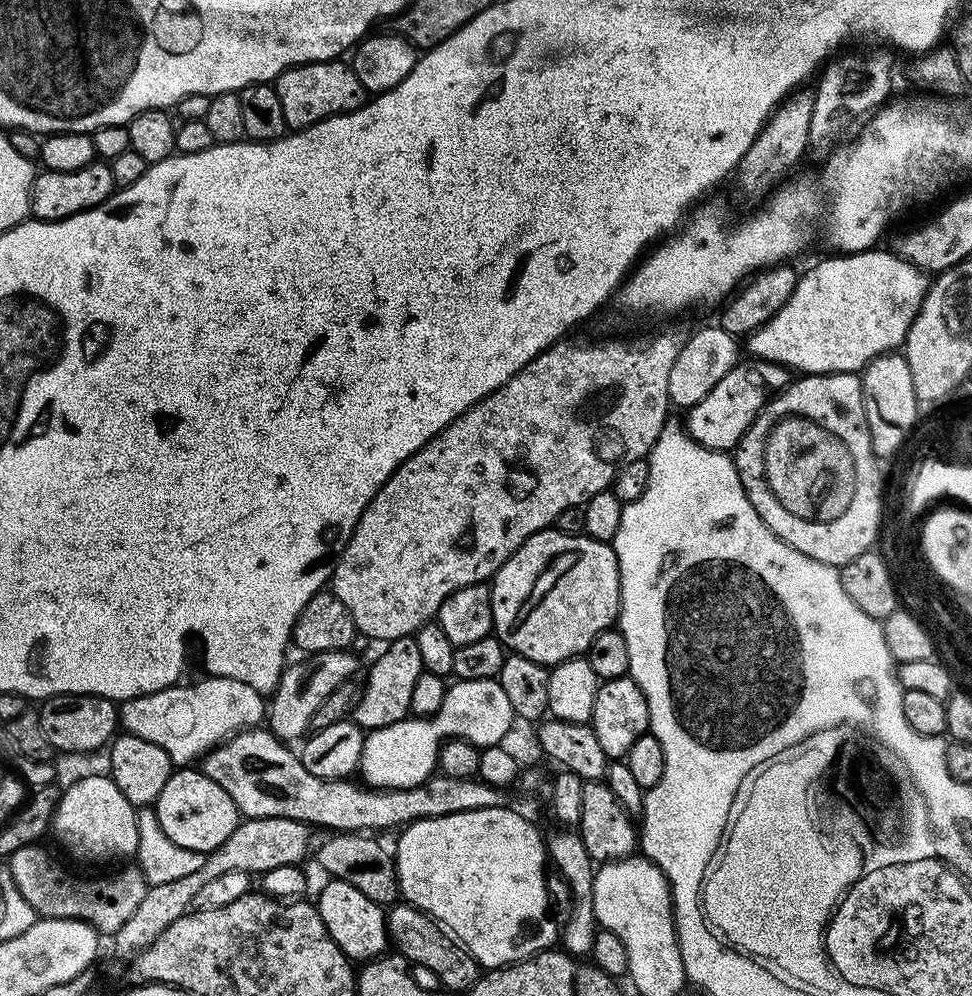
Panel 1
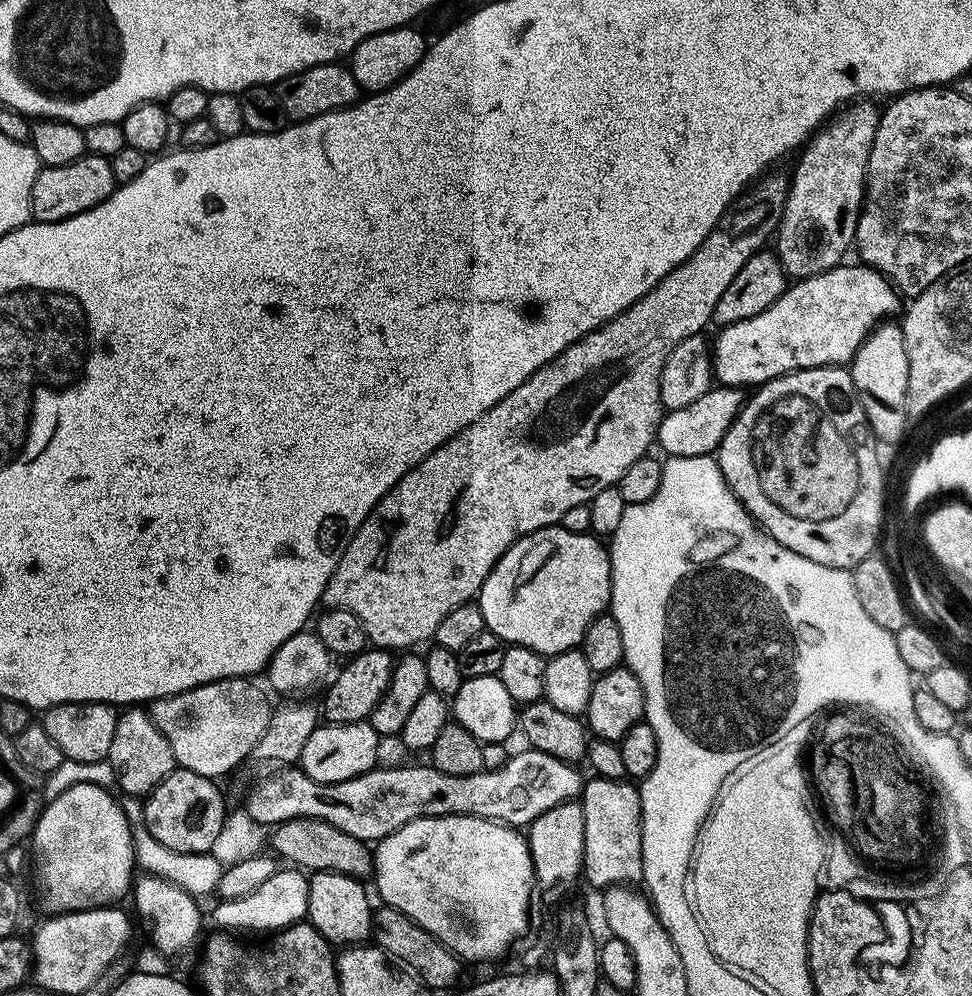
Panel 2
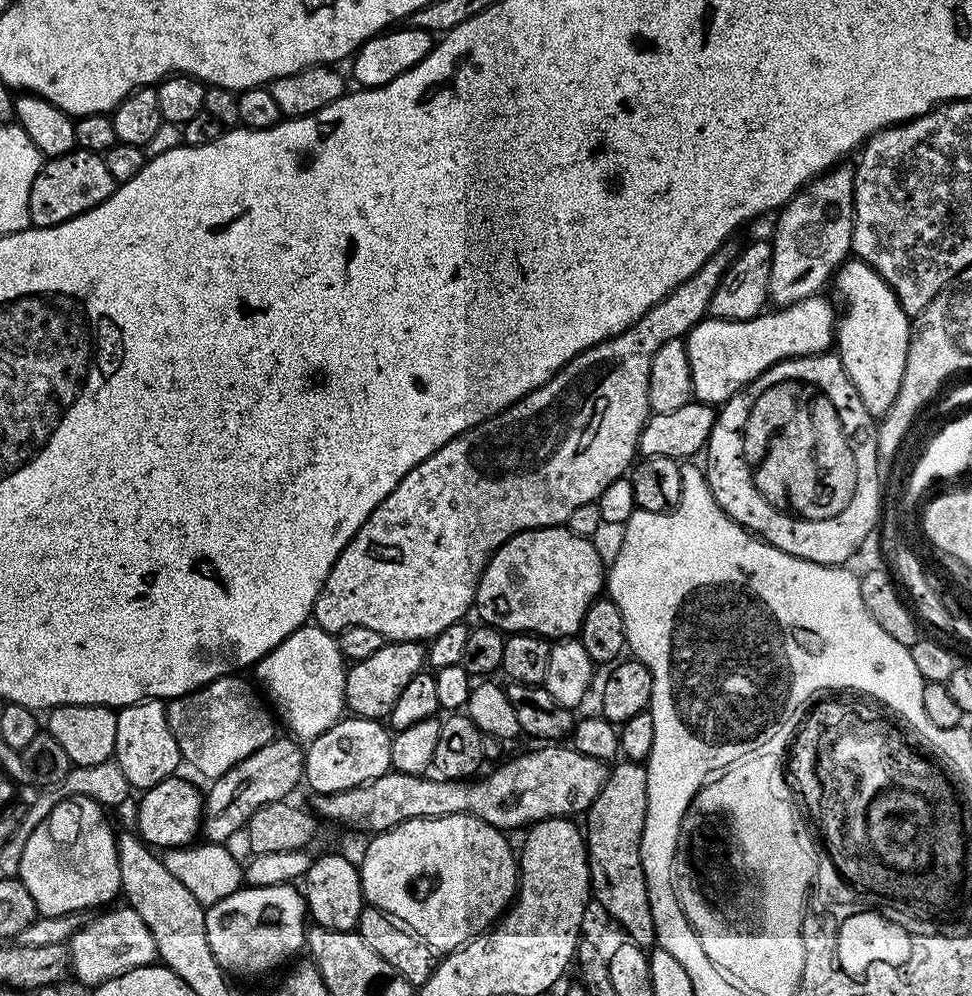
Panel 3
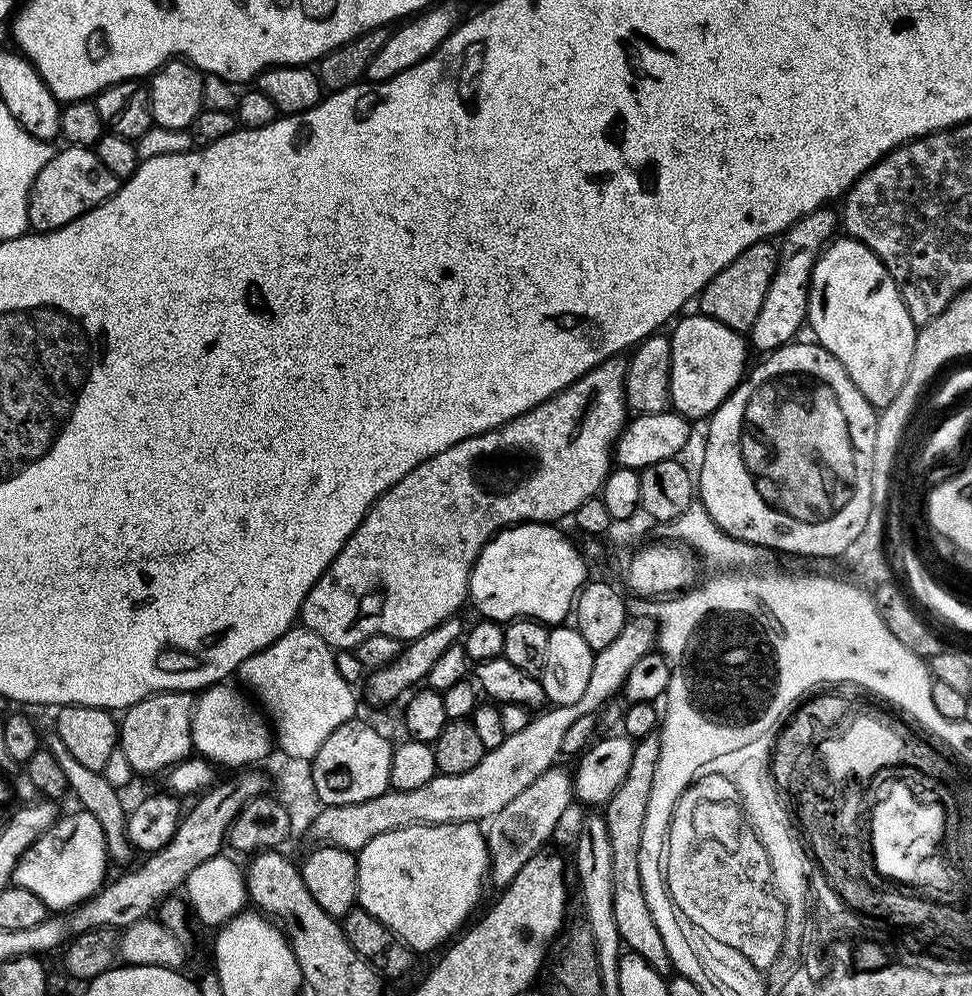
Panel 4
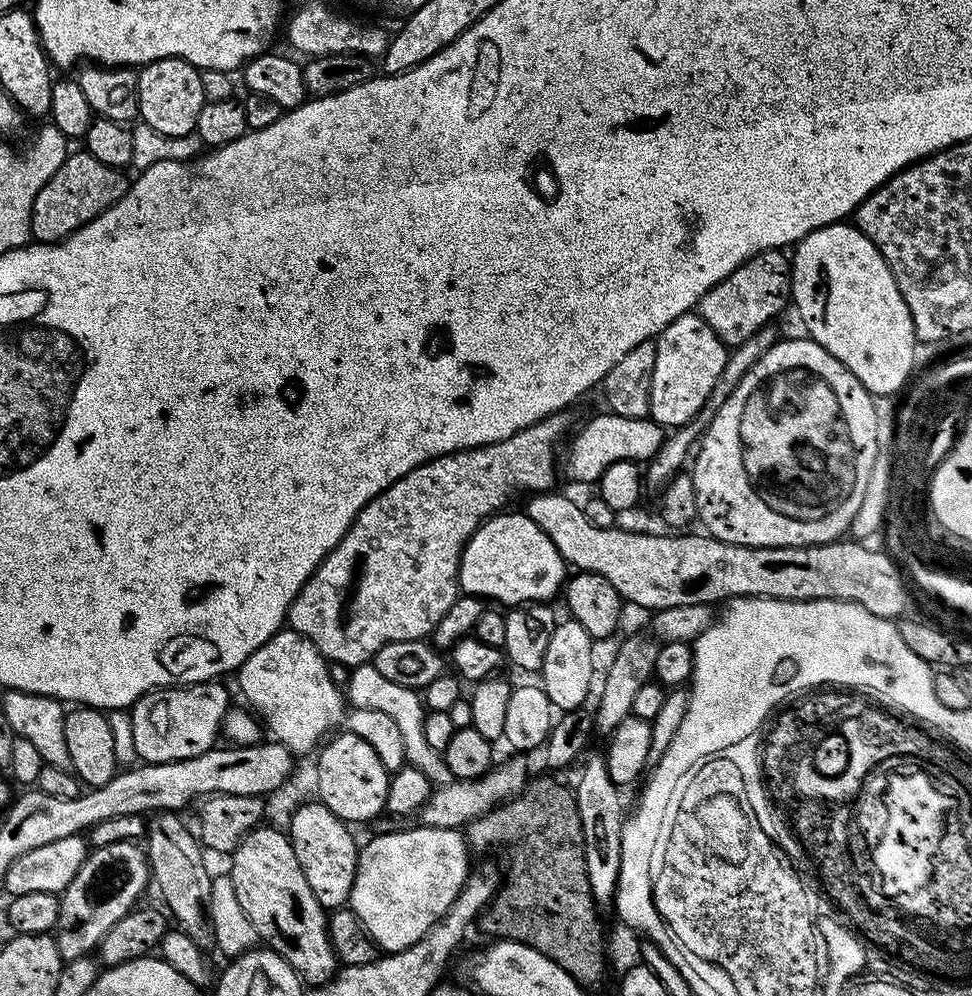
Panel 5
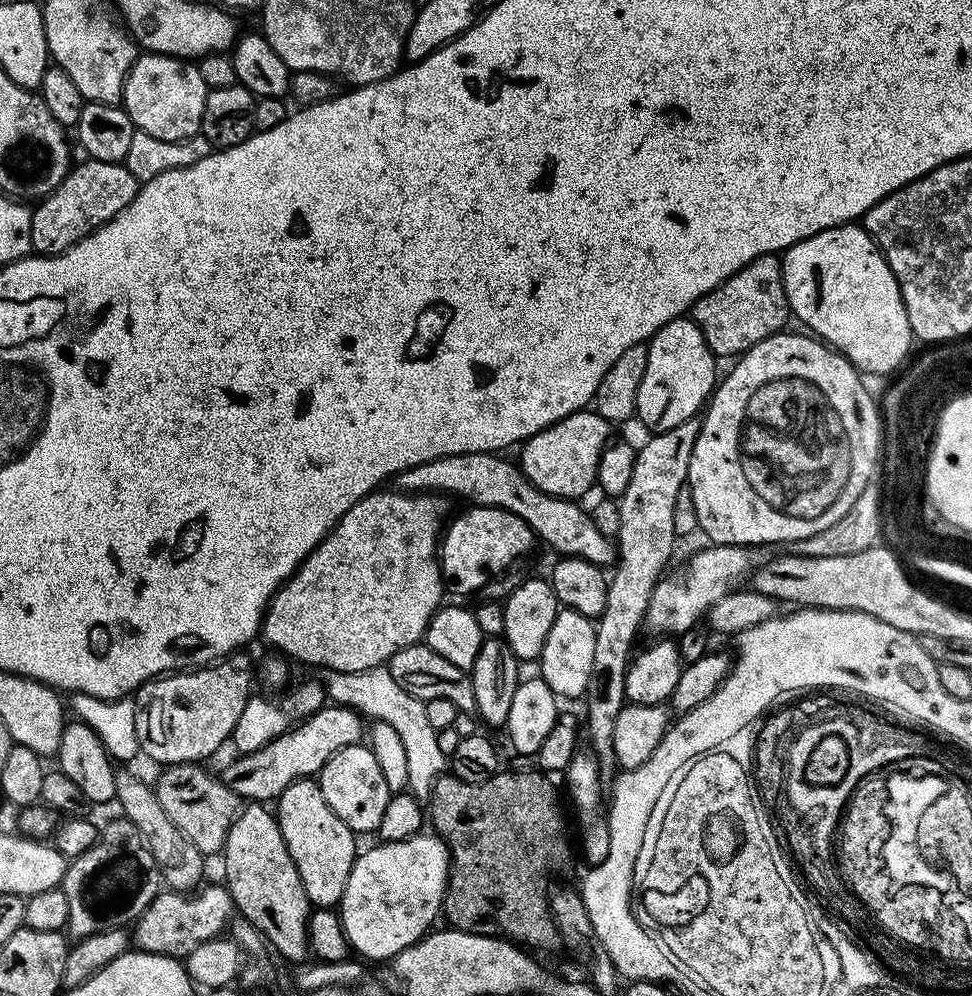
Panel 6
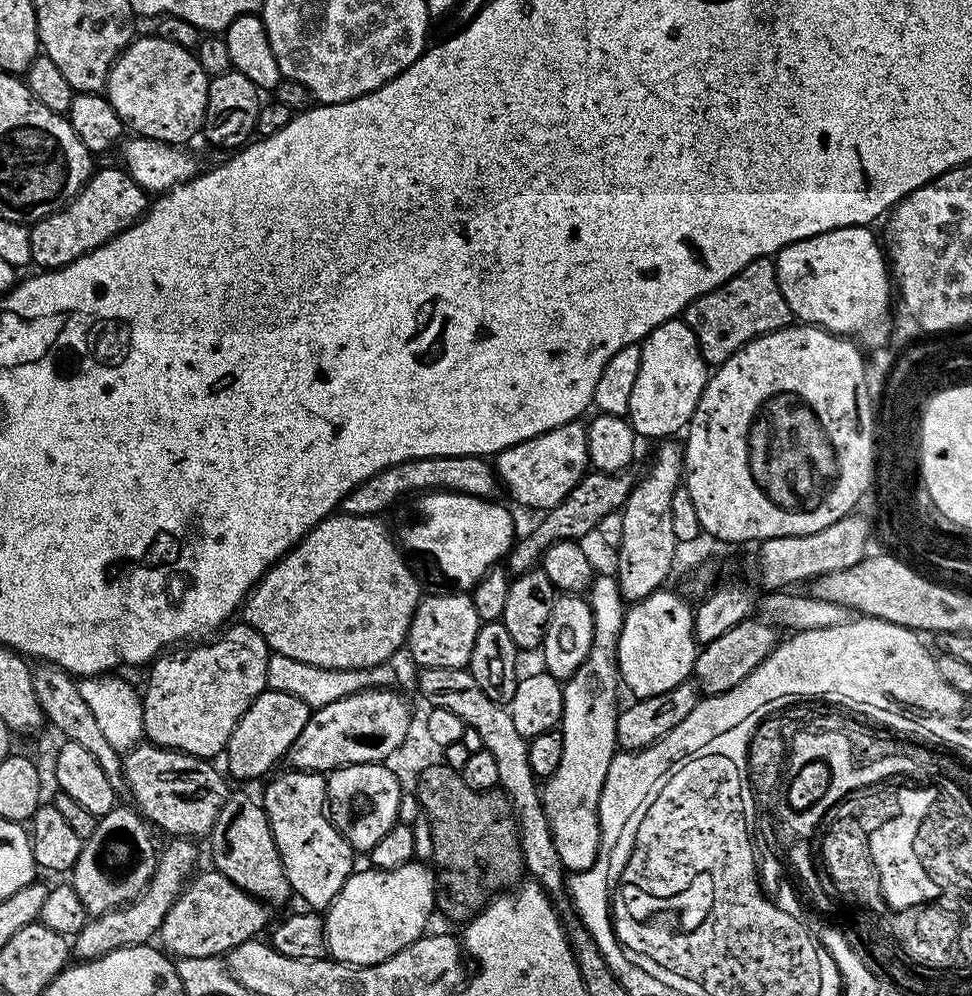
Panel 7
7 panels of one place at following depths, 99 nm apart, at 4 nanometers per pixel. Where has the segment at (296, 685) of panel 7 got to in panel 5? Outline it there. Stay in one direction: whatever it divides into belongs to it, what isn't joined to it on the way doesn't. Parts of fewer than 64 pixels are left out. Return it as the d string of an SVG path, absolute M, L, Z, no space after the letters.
M370 662L355 665L351 672L352 677L348 680L348 688L346 687L347 703L352 708L378 710L379 713L388 714L392 721L395 721L395 725L398 726L399 733L402 734L407 763L413 768L422 770L422 774L426 774L426 778L434 786L449 784L454 777L450 774L448 767L445 766L443 755L436 752L434 746L430 746L426 742L426 733L424 733L426 709L421 693L417 689L408 688L404 684L390 682L390 678L378 674L378 670Z

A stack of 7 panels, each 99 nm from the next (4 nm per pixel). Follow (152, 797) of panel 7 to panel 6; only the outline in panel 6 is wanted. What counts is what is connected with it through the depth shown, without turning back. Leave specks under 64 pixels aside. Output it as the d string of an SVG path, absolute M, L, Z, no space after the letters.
M199 763L174 764L154 781L158 802L174 826L178 828L203 853L205 857L223 853L226 834L240 815L242 797L225 784L219 775L211 776Z

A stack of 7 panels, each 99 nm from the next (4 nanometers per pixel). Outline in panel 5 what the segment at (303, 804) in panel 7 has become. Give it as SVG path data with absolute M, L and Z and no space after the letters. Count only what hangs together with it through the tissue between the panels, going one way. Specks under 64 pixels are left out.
M319 802L302 805L293 814L292 825L286 828L298 858L298 866L302 866L302 874L306 874L310 890L314 890L314 898L318 898L326 910L343 908L352 899L358 843L352 837L351 830L345 821L339 820L326 805Z

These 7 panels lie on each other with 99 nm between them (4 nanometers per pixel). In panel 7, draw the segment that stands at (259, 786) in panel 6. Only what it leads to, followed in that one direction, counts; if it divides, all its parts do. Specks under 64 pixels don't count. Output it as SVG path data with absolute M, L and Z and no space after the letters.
M368 688L365 692L355 692L346 698L338 698L338 702L330 702L330 706L315 709L298 738L294 739L286 760L292 763L289 765L293 769L321 774L333 772L336 768L345 768L347 764L378 764L387 761L387 756L394 755L403 746L411 724L412 716L408 713L408 704L396 690Z

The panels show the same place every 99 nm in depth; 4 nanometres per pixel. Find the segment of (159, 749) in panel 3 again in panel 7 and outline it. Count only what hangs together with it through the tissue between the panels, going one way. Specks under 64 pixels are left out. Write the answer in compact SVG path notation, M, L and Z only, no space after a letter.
M232 622L212 639L216 638L209 644L196 642L191 646L173 647L161 652L151 661L147 669L148 685L142 688L144 735L156 747L171 748L173 752L185 752L191 756L219 757L225 751L230 734L234 733L234 728L238 726L246 710L268 688L266 666L270 649L258 630L243 622Z

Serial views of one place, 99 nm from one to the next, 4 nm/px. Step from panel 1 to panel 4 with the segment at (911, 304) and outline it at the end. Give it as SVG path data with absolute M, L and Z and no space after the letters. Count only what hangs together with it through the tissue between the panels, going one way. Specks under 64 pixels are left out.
M681 315L675 321L676 329L670 332L672 349L668 399L671 407L680 415L697 422L711 417L721 402L745 379L750 348L741 333L722 326L722 322L714 322L709 316L688 315Z

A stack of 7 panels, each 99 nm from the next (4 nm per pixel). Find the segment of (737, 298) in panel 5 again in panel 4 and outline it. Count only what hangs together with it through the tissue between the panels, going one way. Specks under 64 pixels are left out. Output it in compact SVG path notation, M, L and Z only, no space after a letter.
M759 240L754 246L742 250L742 254L738 254L738 258L734 258L726 270L714 274L714 278L710 278L710 282L701 290L698 297L699 315L722 322L722 326L735 332L747 333L754 326L754 318L758 318L758 310L762 310L762 301L766 298L766 290L770 290L779 261L777 245L767 240Z

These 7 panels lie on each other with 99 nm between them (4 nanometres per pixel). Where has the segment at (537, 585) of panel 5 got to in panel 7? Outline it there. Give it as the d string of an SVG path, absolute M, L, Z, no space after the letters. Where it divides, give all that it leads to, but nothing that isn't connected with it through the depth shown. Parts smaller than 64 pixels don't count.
M446 491L426 492L417 495L412 502L412 513L400 520L399 539L402 544L404 539L405 549L413 548L429 556L437 570L456 587L453 589L457 593L467 593L512 549L516 524L511 514L502 505L492 504L496 502L491 499Z

